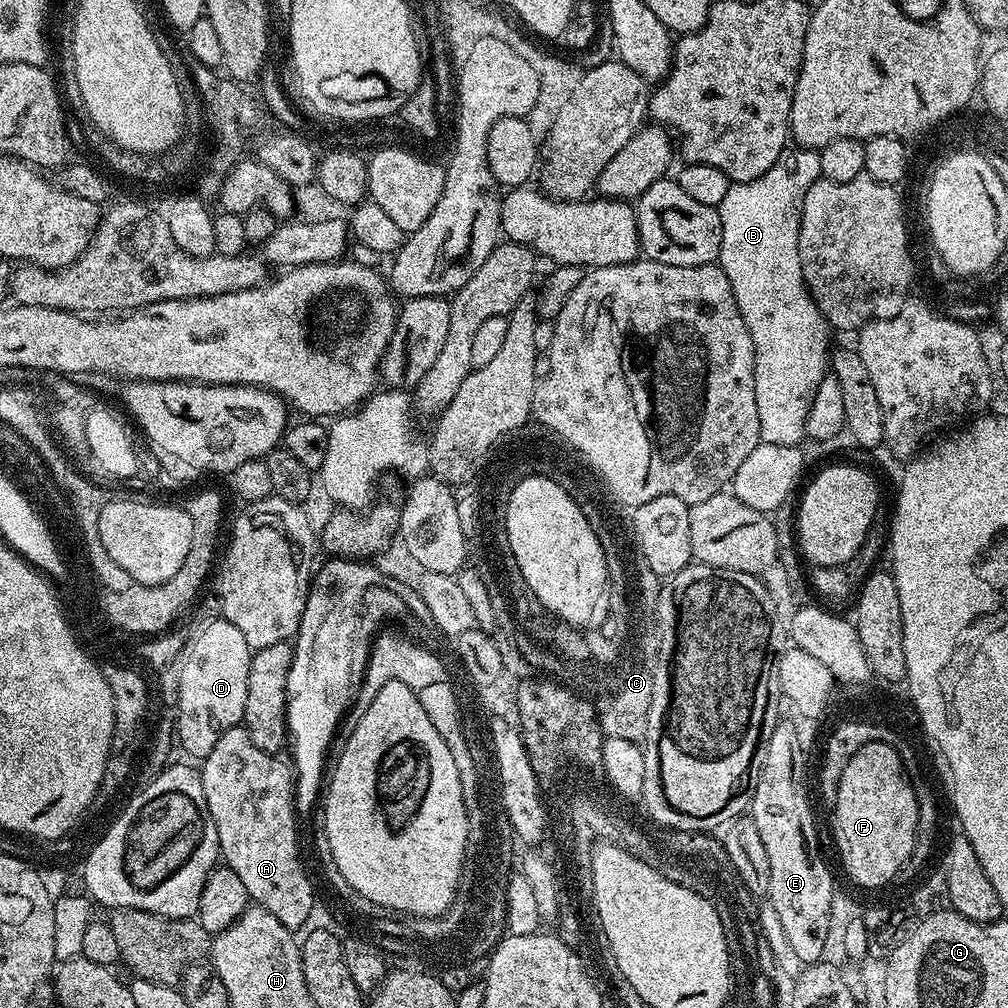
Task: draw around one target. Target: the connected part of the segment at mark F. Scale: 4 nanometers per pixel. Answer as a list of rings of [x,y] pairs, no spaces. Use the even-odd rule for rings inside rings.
[[[871,741],[862,746],[843,770],[837,786],[837,802],[830,817],[830,836],[832,840],[836,839],[844,872],[852,879],[853,885],[878,884],[881,880],[886,880],[900,861],[904,860],[908,848],[911,848],[915,804],[912,801],[912,792],[909,791],[910,785],[907,770],[891,743]]]

